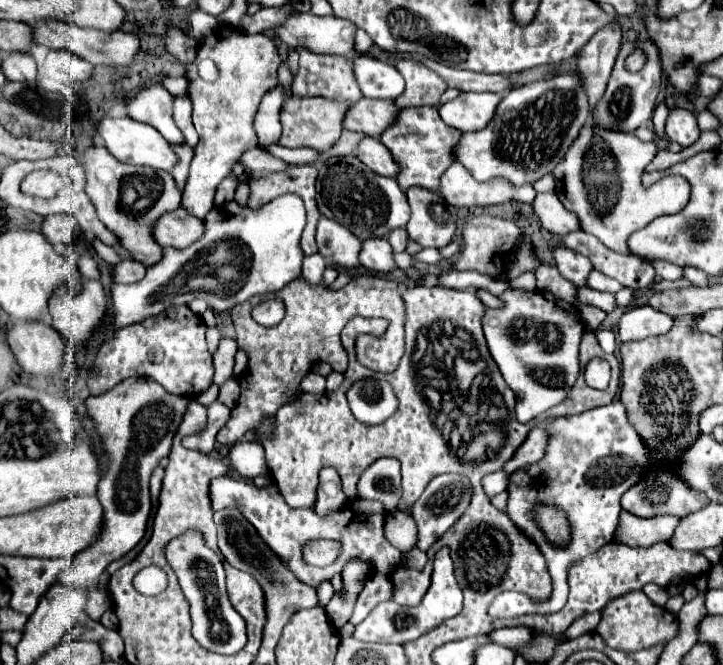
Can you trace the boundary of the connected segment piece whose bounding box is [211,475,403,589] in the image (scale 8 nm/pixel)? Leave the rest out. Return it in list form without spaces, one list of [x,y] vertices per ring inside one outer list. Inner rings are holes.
[[[225,475],[225,477],[219,477],[211,483],[211,505],[213,505],[215,511],[219,511],[223,507],[237,507],[245,515],[245,519],[249,523],[253,523],[253,527],[257,529],[259,537],[267,543],[267,547],[295,573],[295,577],[301,583],[307,583],[315,589],[323,581],[331,581],[333,575],[341,575],[343,567],[351,559],[361,559],[367,565],[371,565],[369,573],[383,573],[383,575],[393,573],[397,569],[397,565],[401,563],[401,559],[403,559],[401,551],[397,551],[385,537],[387,511],[379,501],[357,497],[357,499],[347,501],[341,511],[335,511],[333,515],[329,513],[325,517],[319,517],[315,513],[315,505],[307,507],[307,509],[289,509],[283,503],[281,493],[279,493],[279,489],[273,481],[265,487],[255,487],[251,483],[237,481],[231,475]],[[309,539],[335,539],[335,541],[341,541],[339,559],[329,567],[307,565],[301,559],[299,553],[301,553],[301,547]]]

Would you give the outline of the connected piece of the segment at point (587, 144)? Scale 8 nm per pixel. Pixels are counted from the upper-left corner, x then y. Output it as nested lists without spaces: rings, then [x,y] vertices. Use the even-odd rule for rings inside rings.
[[[587,123],[567,149],[563,161],[553,169],[555,193],[567,211],[581,219],[581,229],[595,235],[611,251],[629,253],[625,239],[653,221],[657,215],[677,213],[689,201],[690,185],[681,176],[667,176],[649,189],[641,185],[643,169],[657,153],[655,141],[641,141],[633,133],[621,133]]]

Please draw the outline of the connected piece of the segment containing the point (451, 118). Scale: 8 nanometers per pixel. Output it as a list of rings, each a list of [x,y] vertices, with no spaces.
[[[459,93],[453,101],[439,107],[441,119],[459,131],[477,131],[487,127],[497,109],[497,93]]]

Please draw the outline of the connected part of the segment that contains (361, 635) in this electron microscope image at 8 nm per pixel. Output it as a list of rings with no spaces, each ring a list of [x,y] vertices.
[[[443,547],[435,555],[433,581],[431,581],[431,587],[429,587],[423,603],[417,605],[417,607],[401,607],[401,605],[393,605],[391,601],[377,605],[369,613],[369,617],[355,627],[355,639],[375,641],[375,643],[407,643],[407,641],[413,641],[413,639],[421,637],[423,633],[431,631],[433,627],[437,627],[437,623],[442,623],[446,616],[458,615],[462,608],[462,589],[457,585],[457,579],[455,579],[455,573],[453,573],[453,563],[451,563],[451,557],[449,557],[449,549]]]

